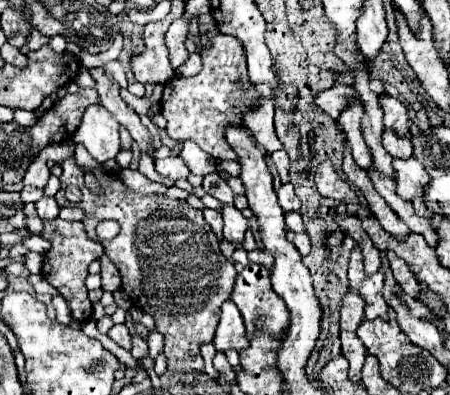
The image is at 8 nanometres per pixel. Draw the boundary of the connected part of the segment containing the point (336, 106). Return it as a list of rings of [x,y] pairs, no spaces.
[[[338,85],[338,87],[330,87],[326,91],[320,91],[316,97],[314,97],[314,103],[326,113],[330,115],[332,119],[338,119],[340,111],[346,109],[348,101],[346,97],[354,97],[356,95],[356,89],[350,87],[350,85]]]

